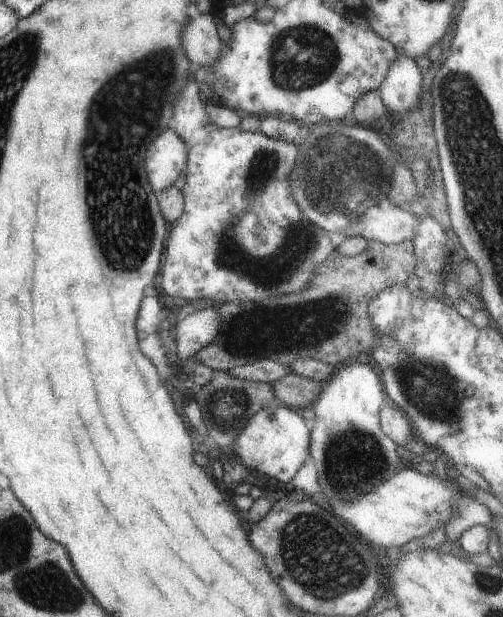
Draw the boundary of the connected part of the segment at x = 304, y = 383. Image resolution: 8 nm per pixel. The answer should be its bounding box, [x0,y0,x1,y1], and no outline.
[271,373,322,411]

